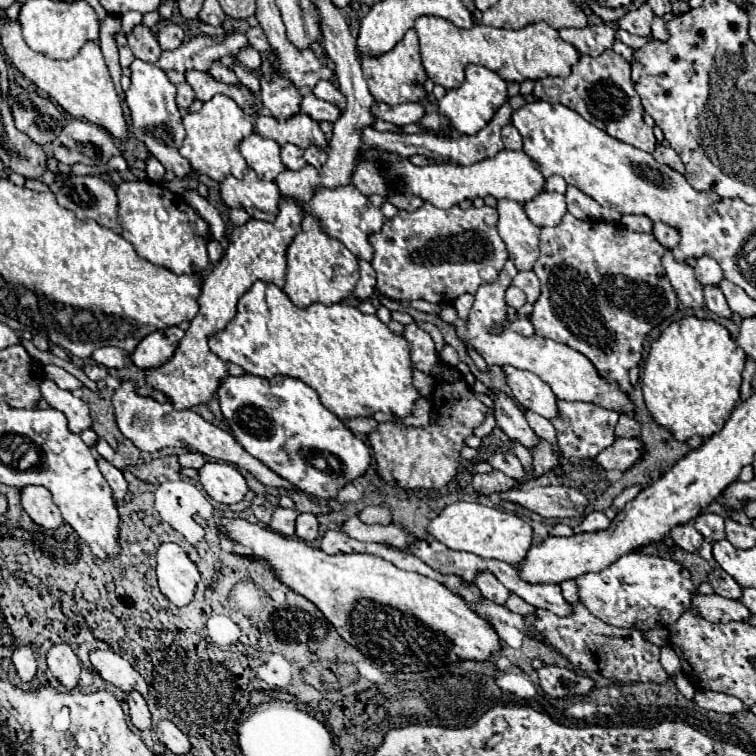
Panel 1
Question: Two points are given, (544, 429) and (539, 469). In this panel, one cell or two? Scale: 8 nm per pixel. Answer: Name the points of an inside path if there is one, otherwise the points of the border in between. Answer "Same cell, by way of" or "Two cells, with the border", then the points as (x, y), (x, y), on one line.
Two cells, with the border (540, 439), (549, 442), (555, 454), (562, 461)

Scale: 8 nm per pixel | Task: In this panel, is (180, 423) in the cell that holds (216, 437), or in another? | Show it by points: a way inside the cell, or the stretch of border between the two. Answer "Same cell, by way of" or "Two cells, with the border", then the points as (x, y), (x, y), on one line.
Same cell, by way of (204, 436), (194, 443), (178, 425)

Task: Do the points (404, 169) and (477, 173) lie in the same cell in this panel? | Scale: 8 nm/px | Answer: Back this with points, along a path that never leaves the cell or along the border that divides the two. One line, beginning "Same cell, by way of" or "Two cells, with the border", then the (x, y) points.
Same cell, by way of (427, 170), (444, 177)

